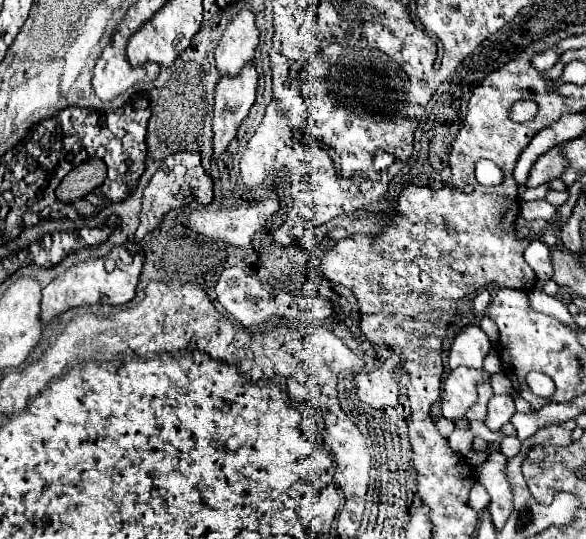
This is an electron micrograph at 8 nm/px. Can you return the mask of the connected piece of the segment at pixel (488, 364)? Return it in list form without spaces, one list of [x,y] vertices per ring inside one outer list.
[[[493,348],[493,350],[489,352],[489,356],[485,358],[483,370],[491,372],[491,374],[495,374],[495,372],[501,372],[501,360],[499,360],[499,354],[497,354],[497,350],[495,350],[495,348]]]

